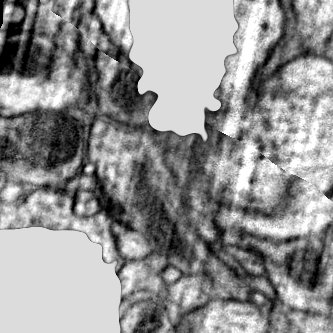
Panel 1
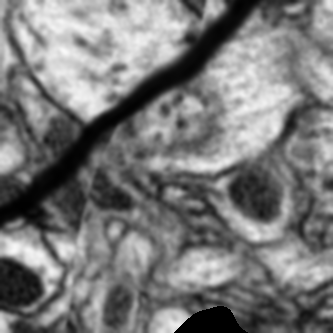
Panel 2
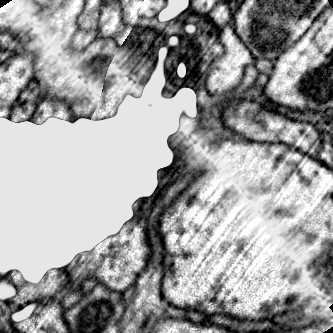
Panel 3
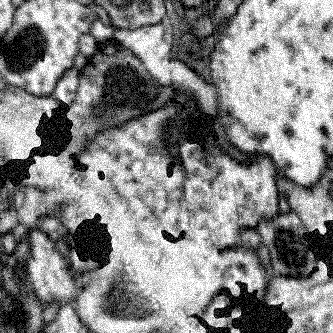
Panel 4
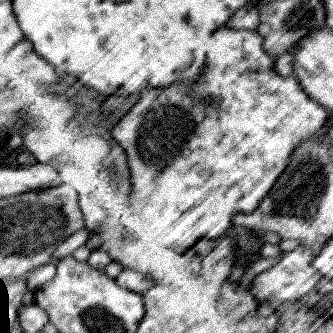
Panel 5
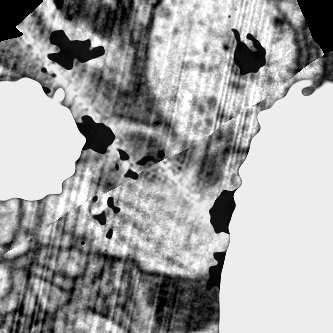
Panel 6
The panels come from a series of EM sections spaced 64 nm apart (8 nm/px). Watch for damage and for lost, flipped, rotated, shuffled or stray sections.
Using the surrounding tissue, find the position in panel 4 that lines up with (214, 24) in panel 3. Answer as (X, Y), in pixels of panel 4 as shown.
(109, 46)

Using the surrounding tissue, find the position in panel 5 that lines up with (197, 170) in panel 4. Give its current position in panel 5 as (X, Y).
(223, 111)

